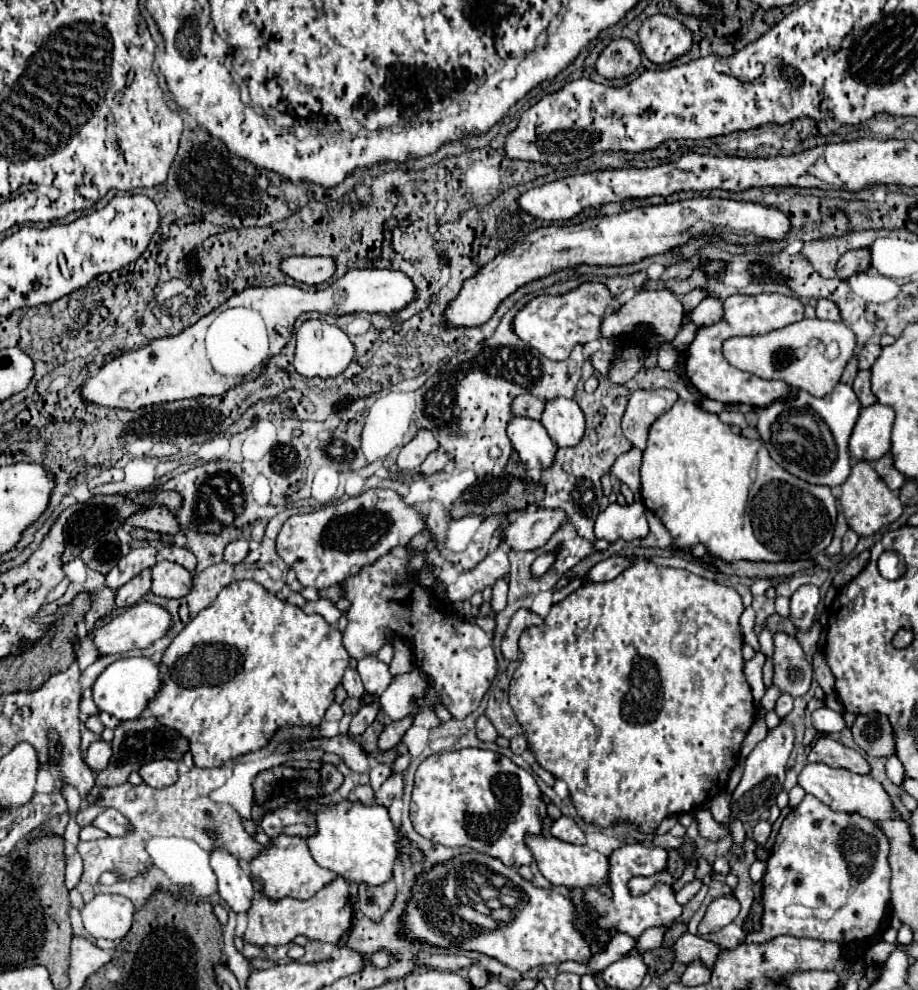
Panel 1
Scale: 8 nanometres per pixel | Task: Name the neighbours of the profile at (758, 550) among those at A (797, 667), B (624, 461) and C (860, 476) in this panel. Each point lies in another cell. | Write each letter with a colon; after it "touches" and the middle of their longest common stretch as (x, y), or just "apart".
A: apart
B: touches (640, 476)
C: touches (837, 503)

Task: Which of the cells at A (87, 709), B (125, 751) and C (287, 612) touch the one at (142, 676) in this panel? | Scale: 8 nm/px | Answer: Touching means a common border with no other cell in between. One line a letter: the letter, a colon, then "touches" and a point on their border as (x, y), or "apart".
A: touches (96, 704)
B: touches (133, 719)
C: touches (161, 687)

